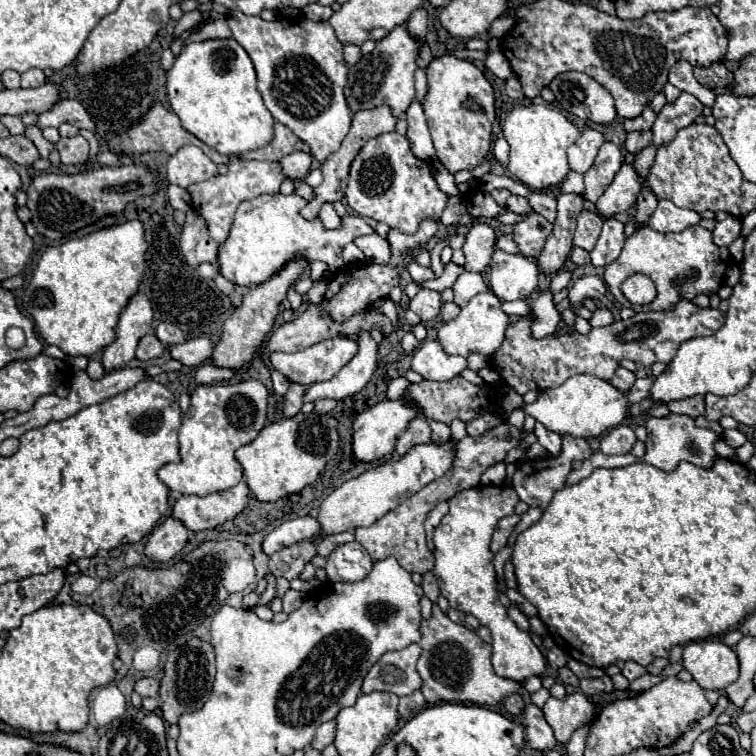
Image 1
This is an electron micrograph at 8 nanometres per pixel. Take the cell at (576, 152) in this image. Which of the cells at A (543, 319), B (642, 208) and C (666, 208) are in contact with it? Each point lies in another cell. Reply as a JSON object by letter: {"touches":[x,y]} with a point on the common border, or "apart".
{"A":"apart","B":"apart","C":"apart"}

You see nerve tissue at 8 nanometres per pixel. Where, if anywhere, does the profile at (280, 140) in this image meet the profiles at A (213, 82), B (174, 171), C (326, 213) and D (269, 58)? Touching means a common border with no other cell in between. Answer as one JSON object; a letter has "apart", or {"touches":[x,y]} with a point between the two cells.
{"A":{"touches":[264,145]},"B":"apart","C":"apart","D":{"touches":[295,133]}}

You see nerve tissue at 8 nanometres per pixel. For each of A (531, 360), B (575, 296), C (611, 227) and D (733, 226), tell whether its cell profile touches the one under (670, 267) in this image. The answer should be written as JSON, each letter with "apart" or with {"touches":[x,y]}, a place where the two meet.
{"A":{"touches":[663,309]},"B":{"touches":[606,284]},"C":{"touches":[618,255]},"D":{"touches":[715,243]}}

